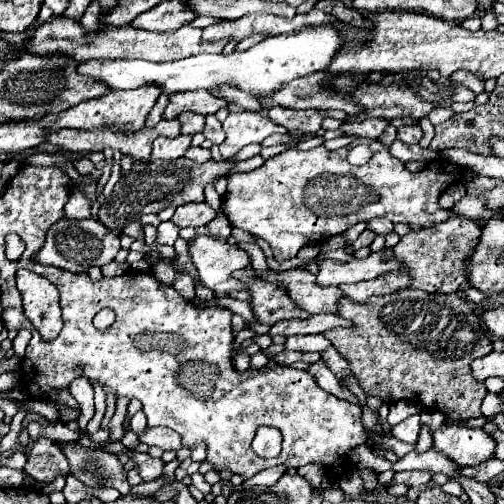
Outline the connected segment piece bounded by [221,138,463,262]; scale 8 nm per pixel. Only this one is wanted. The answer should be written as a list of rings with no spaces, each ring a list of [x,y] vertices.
[[[359,138],[357,144],[367,144],[373,150],[373,158],[363,166],[349,164],[349,148],[329,152],[325,146],[317,146],[309,152],[289,148],[269,158],[261,168],[255,168],[251,172],[235,172],[227,176],[227,192],[221,196],[221,210],[225,212],[231,226],[267,240],[277,262],[295,258],[299,248],[303,248],[305,244],[321,240],[327,242],[331,236],[345,232],[345,228],[351,228],[357,222],[367,222],[375,216],[385,216],[391,222],[421,224],[425,228],[451,216],[451,210],[439,208],[439,196],[449,184],[461,180],[463,168],[439,158],[429,162],[425,170],[413,174],[403,166],[401,160],[391,156],[387,146],[383,146],[377,138]]]

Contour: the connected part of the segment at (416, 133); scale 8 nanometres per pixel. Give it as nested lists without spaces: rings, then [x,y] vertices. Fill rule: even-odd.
[[[419,124],[397,128],[397,138],[403,140],[405,144],[417,144],[421,140],[421,136],[423,136],[423,132],[421,132],[421,126]]]

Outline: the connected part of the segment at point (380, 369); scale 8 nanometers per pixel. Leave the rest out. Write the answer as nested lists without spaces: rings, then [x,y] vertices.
[[[397,290],[385,296],[371,296],[365,304],[357,304],[347,296],[341,296],[337,304],[339,316],[353,322],[351,328],[337,328],[335,332],[325,332],[339,354],[351,364],[351,372],[357,376],[359,386],[369,396],[377,396],[381,400],[409,400],[423,404],[425,410],[437,410],[447,416],[461,418],[479,418],[481,402],[485,396],[485,386],[475,382],[471,376],[471,362],[491,352],[491,340],[485,336],[479,310],[475,312],[473,304],[463,296],[433,296],[421,290]]]

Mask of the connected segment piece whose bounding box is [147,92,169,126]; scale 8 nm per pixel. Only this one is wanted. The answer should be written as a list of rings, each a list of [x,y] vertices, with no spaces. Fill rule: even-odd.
[[[161,92],[161,96],[159,96],[159,100],[157,100],[157,104],[155,104],[155,108],[153,108],[151,114],[149,114],[147,126],[157,126],[157,124],[163,120],[163,110],[165,110],[165,106],[167,106],[167,100],[169,100],[169,94]]]

